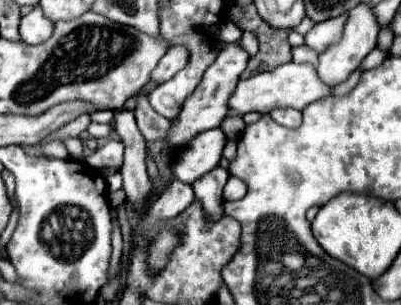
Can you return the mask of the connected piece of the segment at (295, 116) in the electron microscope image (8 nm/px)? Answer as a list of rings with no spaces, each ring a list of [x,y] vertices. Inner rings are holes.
[[[276,108],[270,112],[270,116],[274,122],[278,122],[280,126],[286,126],[286,128],[298,128],[302,122],[302,112],[292,110],[292,108]]]

